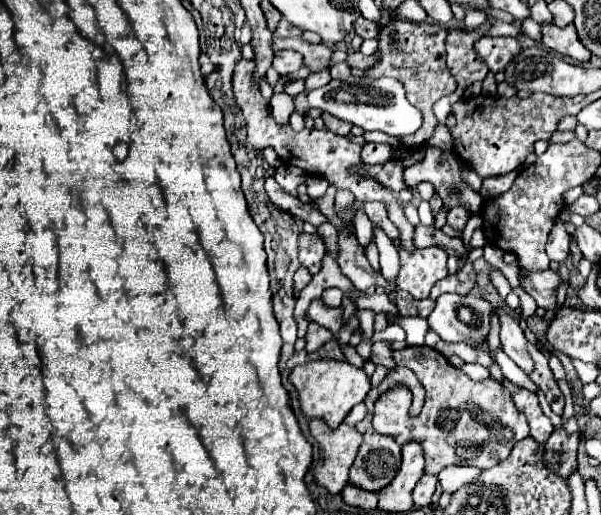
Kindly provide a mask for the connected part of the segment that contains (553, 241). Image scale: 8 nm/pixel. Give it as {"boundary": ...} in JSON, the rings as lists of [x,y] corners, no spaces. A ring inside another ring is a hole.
{"boundary":[[[558,220],[550,232],[550,238],[546,244],[546,254],[554,262],[564,262],[570,254],[568,246],[570,246],[570,234],[564,230],[564,222]]]}

